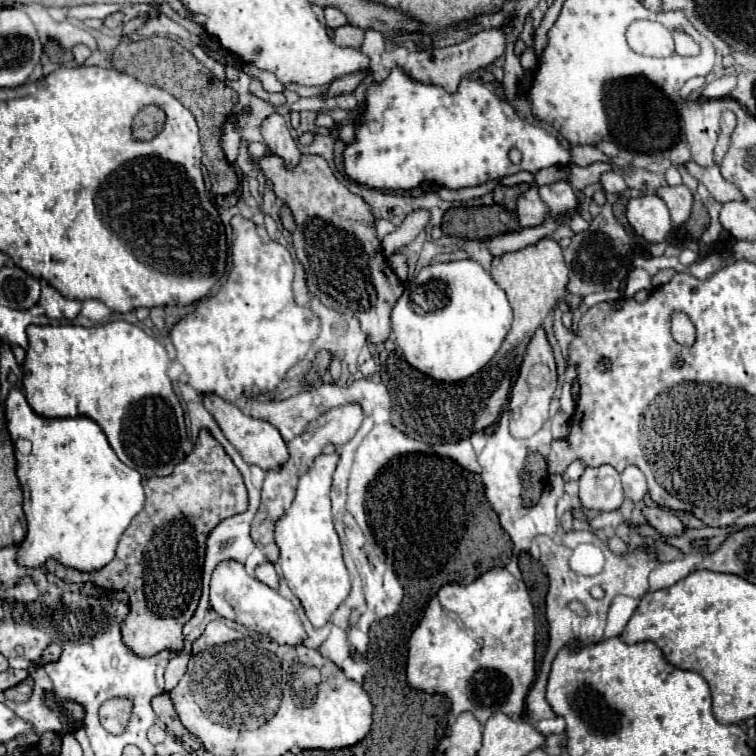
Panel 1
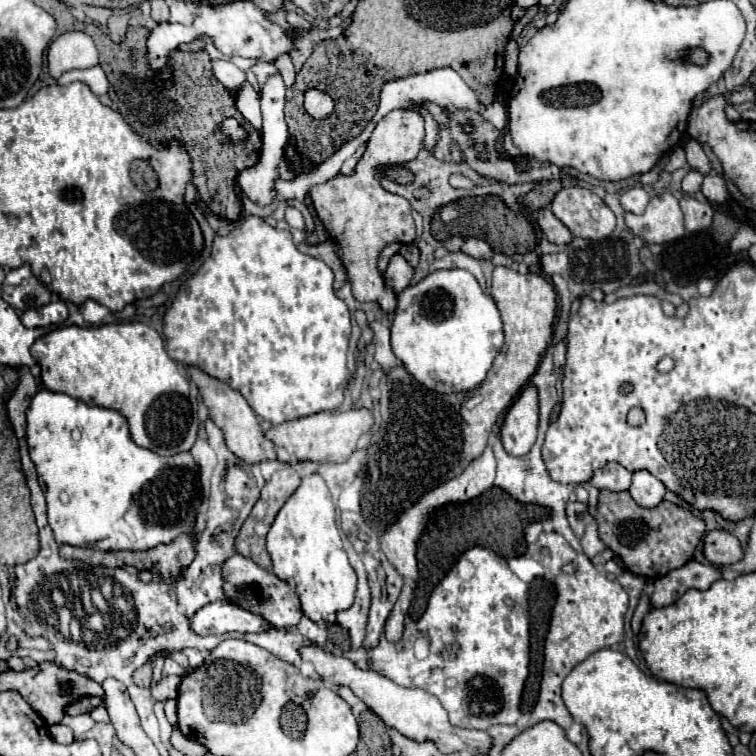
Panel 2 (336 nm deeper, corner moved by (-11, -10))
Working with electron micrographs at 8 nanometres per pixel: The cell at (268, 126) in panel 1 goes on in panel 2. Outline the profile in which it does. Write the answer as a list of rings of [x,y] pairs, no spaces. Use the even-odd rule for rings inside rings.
[[[213,59],[211,65],[213,65],[213,75],[215,75],[229,91],[237,91],[239,85],[247,79],[247,75],[245,75],[237,65],[233,65],[231,61]]]

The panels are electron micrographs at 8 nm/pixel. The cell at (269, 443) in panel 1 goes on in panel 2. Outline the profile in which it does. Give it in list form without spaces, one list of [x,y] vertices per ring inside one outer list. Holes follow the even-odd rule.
[[[187,367],[187,369],[189,369],[189,375],[191,375],[191,381],[199,387],[199,395],[209,409],[209,417],[213,419],[213,423],[217,427],[223,429],[225,443],[231,449],[231,453],[235,453],[245,463],[259,463],[259,461],[265,461],[265,459],[275,459],[275,447],[263,435],[259,421],[257,421],[253,409],[249,407],[249,403],[245,401],[245,397],[239,391],[231,389],[225,381],[219,381],[219,379],[207,375],[199,367]]]

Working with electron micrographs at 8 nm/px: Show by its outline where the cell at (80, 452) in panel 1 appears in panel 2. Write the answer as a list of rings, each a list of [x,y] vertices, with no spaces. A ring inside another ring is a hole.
[[[41,389],[33,397],[33,401],[27,409],[27,441],[29,441],[29,455],[31,455],[35,469],[37,469],[37,475],[39,475],[39,485],[41,485],[45,499],[47,499],[49,527],[53,529],[55,541],[59,545],[91,547],[91,549],[103,549],[103,551],[119,551],[119,549],[123,549],[123,551],[147,551],[147,549],[153,549],[157,545],[167,545],[175,537],[179,537],[181,533],[189,533],[193,529],[197,513],[199,513],[199,501],[203,501],[203,487],[201,487],[201,481],[199,481],[199,467],[195,465],[195,459],[191,457],[189,451],[163,457],[159,453],[145,449],[145,447],[139,447],[131,439],[127,419],[119,411],[95,407],[95,405],[85,405],[85,403],[65,395],[65,393],[53,393],[53,391]]]

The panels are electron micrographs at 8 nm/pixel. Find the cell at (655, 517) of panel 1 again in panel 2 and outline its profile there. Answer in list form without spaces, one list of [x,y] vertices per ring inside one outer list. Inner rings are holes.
[[[727,531],[707,533],[703,551],[713,565],[733,565],[743,557],[743,547],[739,539]]]

